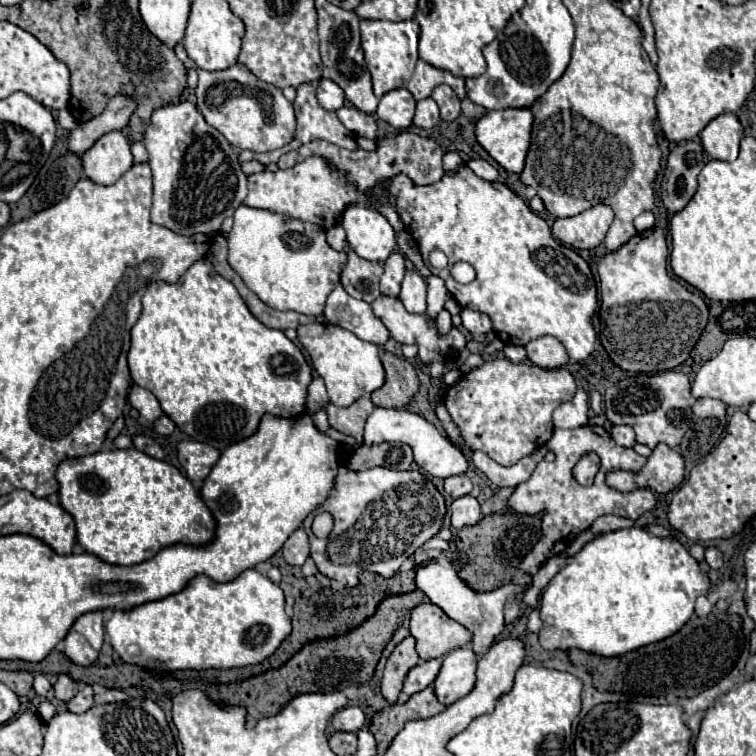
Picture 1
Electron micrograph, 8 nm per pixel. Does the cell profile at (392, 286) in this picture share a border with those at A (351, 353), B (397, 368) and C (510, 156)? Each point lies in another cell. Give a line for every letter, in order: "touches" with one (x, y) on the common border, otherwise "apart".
A: apart
B: apart
C: apart

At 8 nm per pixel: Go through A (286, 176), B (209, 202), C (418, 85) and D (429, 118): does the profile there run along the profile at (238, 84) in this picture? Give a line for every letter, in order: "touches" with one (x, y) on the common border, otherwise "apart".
A: apart
B: touches (215, 128)
C: apart
D: apart

